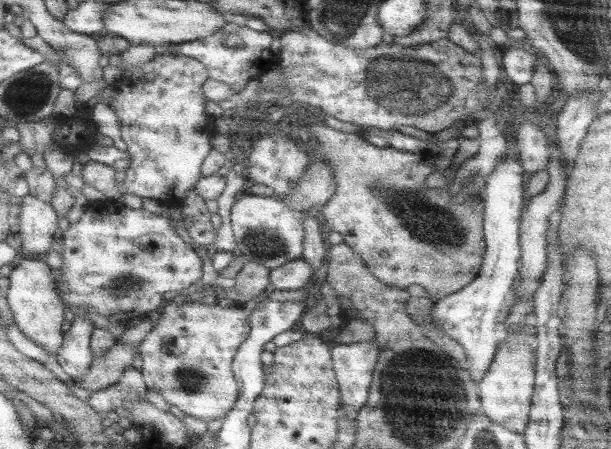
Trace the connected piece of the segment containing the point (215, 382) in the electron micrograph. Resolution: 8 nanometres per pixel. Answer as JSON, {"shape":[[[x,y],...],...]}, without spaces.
{"shape":[[[168,299],[160,308],[160,318],[138,345],[143,360],[141,373],[149,391],[161,395],[185,415],[208,423],[222,419],[236,404],[238,383],[232,361],[250,333],[243,306],[221,307],[198,301],[176,304]]]}

